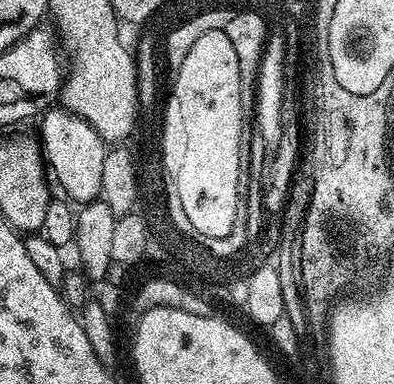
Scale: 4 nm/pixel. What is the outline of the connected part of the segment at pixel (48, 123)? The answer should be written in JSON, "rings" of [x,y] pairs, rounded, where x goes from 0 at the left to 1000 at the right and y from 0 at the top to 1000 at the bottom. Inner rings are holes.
{"rings":[[[129,276],[107,294],[107,404],[124,445],[147,466],[157,490],[256,492],[264,453],[264,411],[274,393],[272,367],[218,313],[168,289],[155,276]]]}

